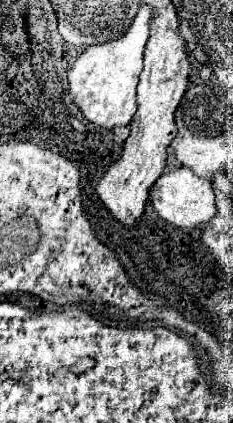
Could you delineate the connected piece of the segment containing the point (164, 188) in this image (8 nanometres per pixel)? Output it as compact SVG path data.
M175 168L171 172L165 172L159 176L159 180L153 184L149 200L155 208L155 212L169 224L177 228L199 228L207 220L211 220L217 212L215 206L215 192L213 184L209 180L203 180L195 176L189 168Z

